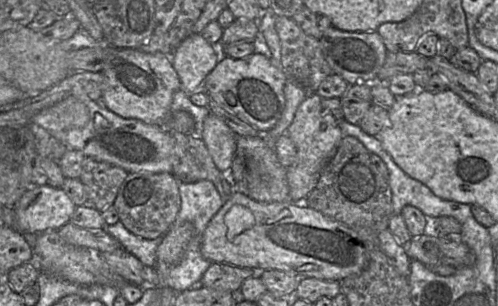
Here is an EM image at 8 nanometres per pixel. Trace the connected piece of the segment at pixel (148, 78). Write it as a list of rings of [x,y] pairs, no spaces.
[[[106,48],[105,83],[101,102],[123,118],[134,118],[150,125],[163,125],[171,116],[171,103],[181,82],[169,55],[146,53],[139,48]]]

